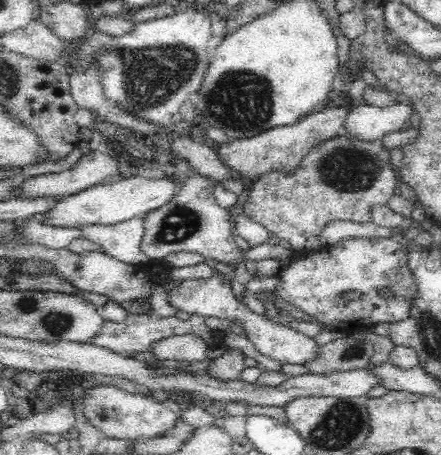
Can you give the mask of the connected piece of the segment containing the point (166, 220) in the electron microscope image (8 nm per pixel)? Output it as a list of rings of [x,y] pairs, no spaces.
[[[193,168],[187,171],[186,178],[181,178],[179,190],[174,195],[174,198],[158,208],[158,210],[152,210],[144,216],[145,221],[145,234],[142,240],[142,251],[148,255],[148,259],[151,262],[162,262],[166,256],[173,253],[180,252],[192,252],[202,255],[204,258],[214,259],[218,262],[228,264],[230,268],[236,270],[239,264],[242,264],[244,260],[247,260],[245,252],[235,244],[233,234],[234,223],[230,221],[230,215],[228,210],[220,207],[214,199],[214,187],[215,185],[206,177],[200,175],[200,173]]]

